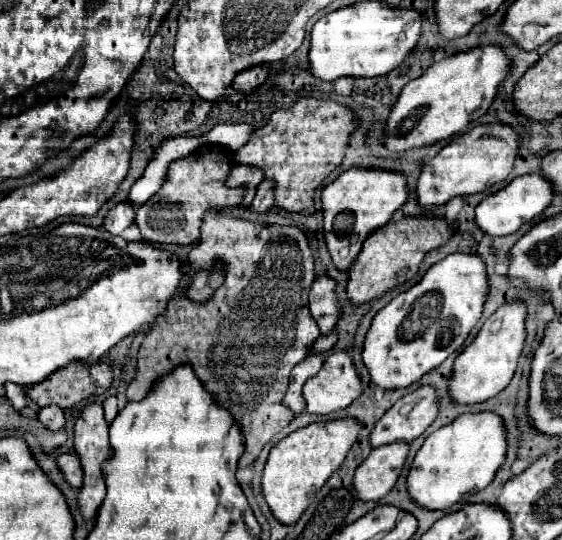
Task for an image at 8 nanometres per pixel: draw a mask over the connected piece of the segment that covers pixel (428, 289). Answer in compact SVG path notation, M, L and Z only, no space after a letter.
M449 254L431 266L421 282L379 310L369 326L361 352L371 382L383 390L407 388L457 352L483 312L483 298L487 298L485 276L479 256Z

